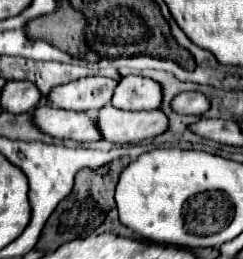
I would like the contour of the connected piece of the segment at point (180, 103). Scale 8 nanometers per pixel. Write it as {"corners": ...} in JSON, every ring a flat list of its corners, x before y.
{"corners":[[183,92,183,94,177,94,173,100,171,100,171,108,173,112,177,114,193,114,193,116,201,116,207,108,209,108,209,102,203,94,199,92]]}

